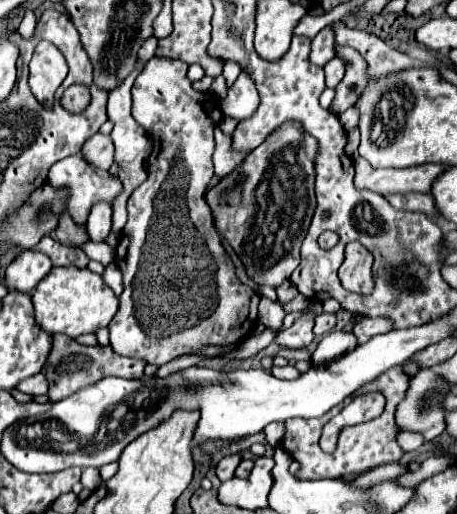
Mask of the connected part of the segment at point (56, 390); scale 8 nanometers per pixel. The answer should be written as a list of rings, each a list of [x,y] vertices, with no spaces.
[[[55,334],[53,336],[53,350],[51,350],[51,356],[49,356],[49,360],[47,360],[45,368],[43,368],[43,374],[49,380],[49,398],[53,402],[57,402],[57,400],[63,400],[63,398],[71,396],[79,388],[91,386],[91,384],[99,382],[101,378],[107,378],[107,376],[141,378],[143,368],[145,368],[143,360],[123,358],[123,356],[115,354],[111,346],[99,346],[99,344],[97,346],[81,346],[69,336]]]

